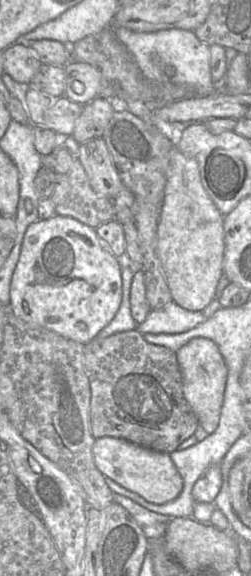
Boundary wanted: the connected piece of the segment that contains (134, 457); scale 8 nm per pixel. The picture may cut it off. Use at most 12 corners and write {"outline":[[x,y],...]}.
{"outline":[[95,439],[95,466],[150,503],[173,501],[183,479],[170,453]]}

